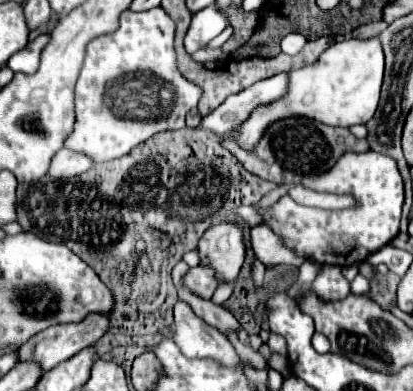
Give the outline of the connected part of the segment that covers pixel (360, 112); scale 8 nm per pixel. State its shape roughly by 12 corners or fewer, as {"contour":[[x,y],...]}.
{"contour":[[379,37],[333,43],[289,73],[289,93],[237,129],[253,149],[273,121],[365,125],[379,103]]}

